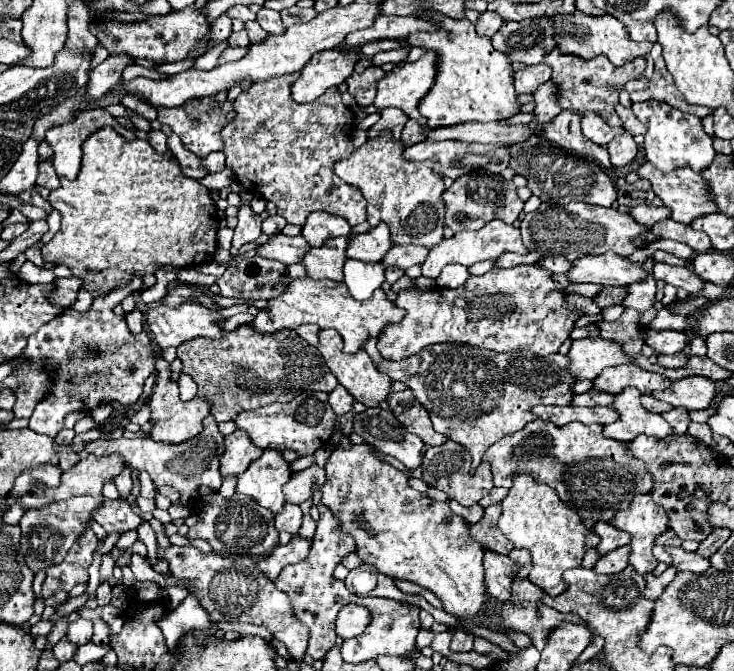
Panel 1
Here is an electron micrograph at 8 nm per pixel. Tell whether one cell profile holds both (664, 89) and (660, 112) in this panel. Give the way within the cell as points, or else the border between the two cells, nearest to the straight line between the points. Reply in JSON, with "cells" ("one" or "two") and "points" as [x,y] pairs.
{"cells":"two","points":[[633,104],[656,99],[668,103],[685,113],[690,113],[701,120]]}

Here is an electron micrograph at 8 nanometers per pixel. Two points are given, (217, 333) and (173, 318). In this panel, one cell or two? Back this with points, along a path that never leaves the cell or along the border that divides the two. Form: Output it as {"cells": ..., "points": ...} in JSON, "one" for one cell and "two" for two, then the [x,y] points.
{"cells":"one","points":[[192,330]]}

